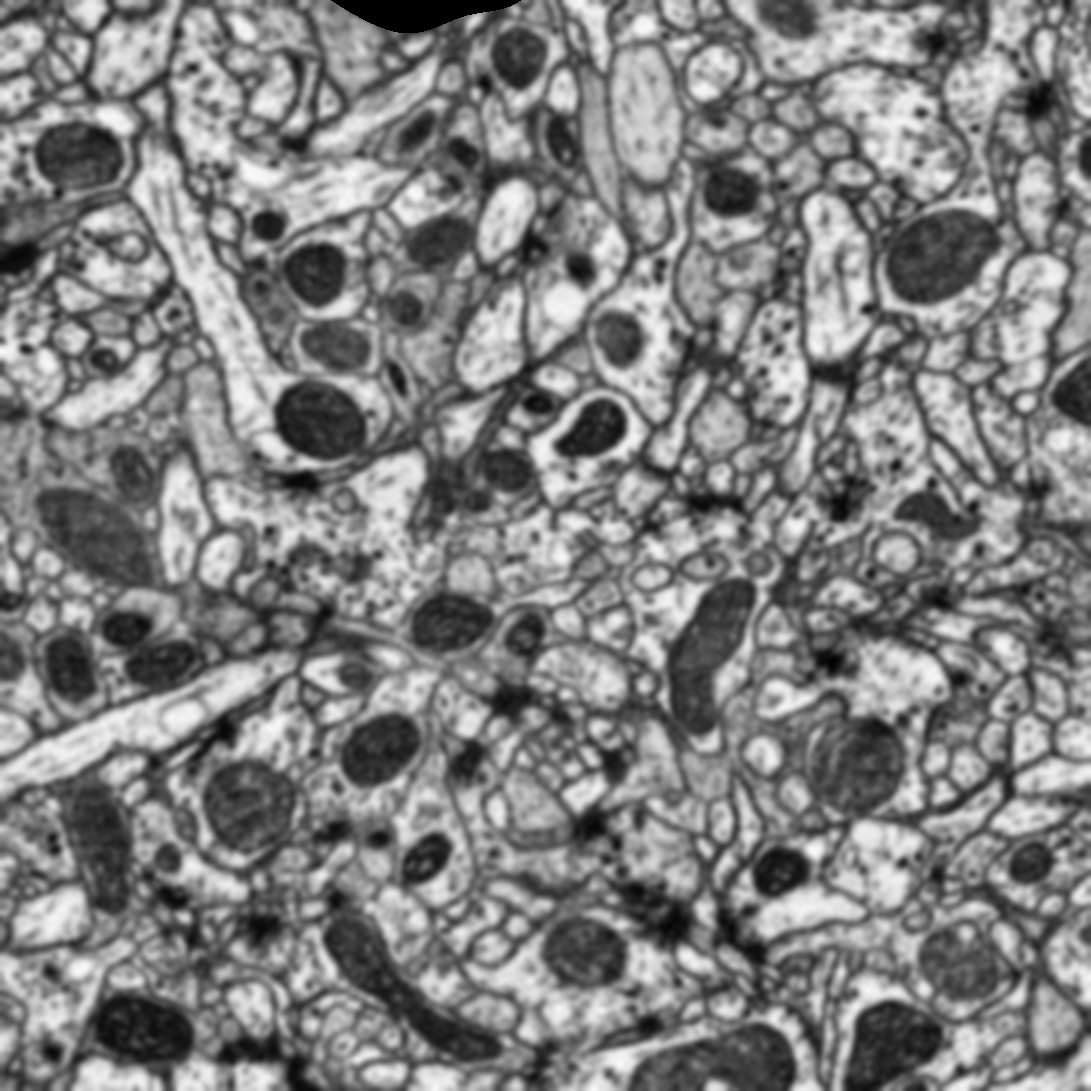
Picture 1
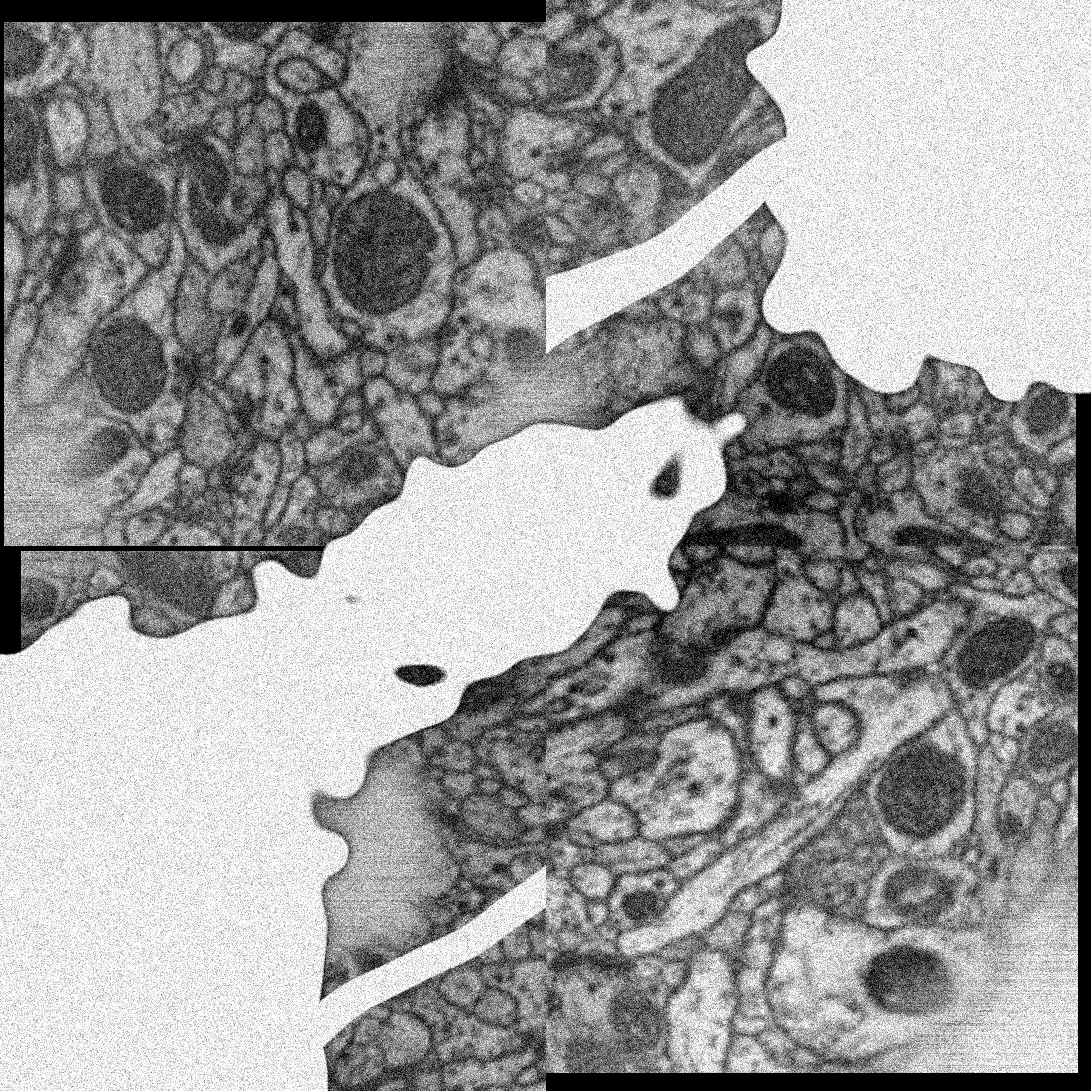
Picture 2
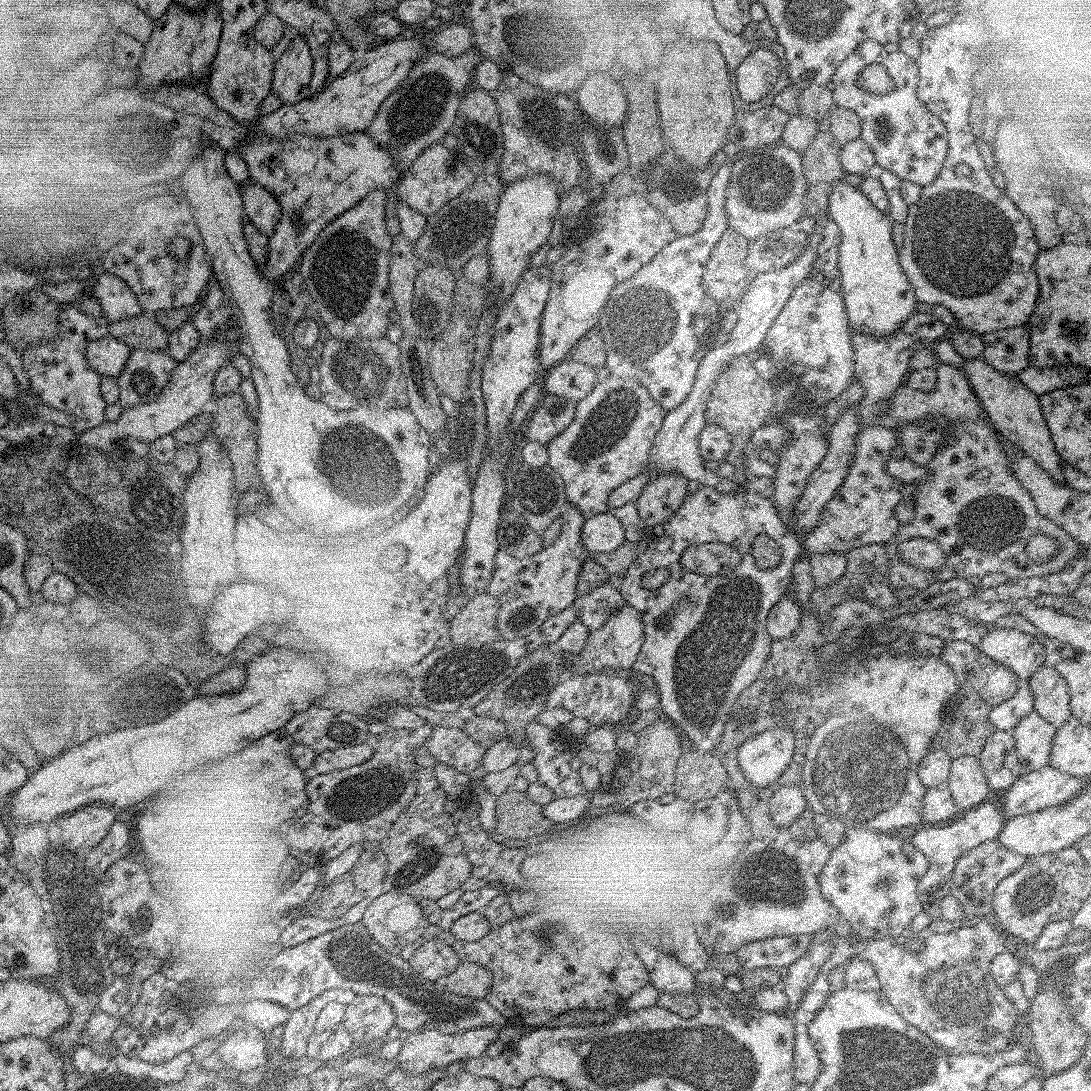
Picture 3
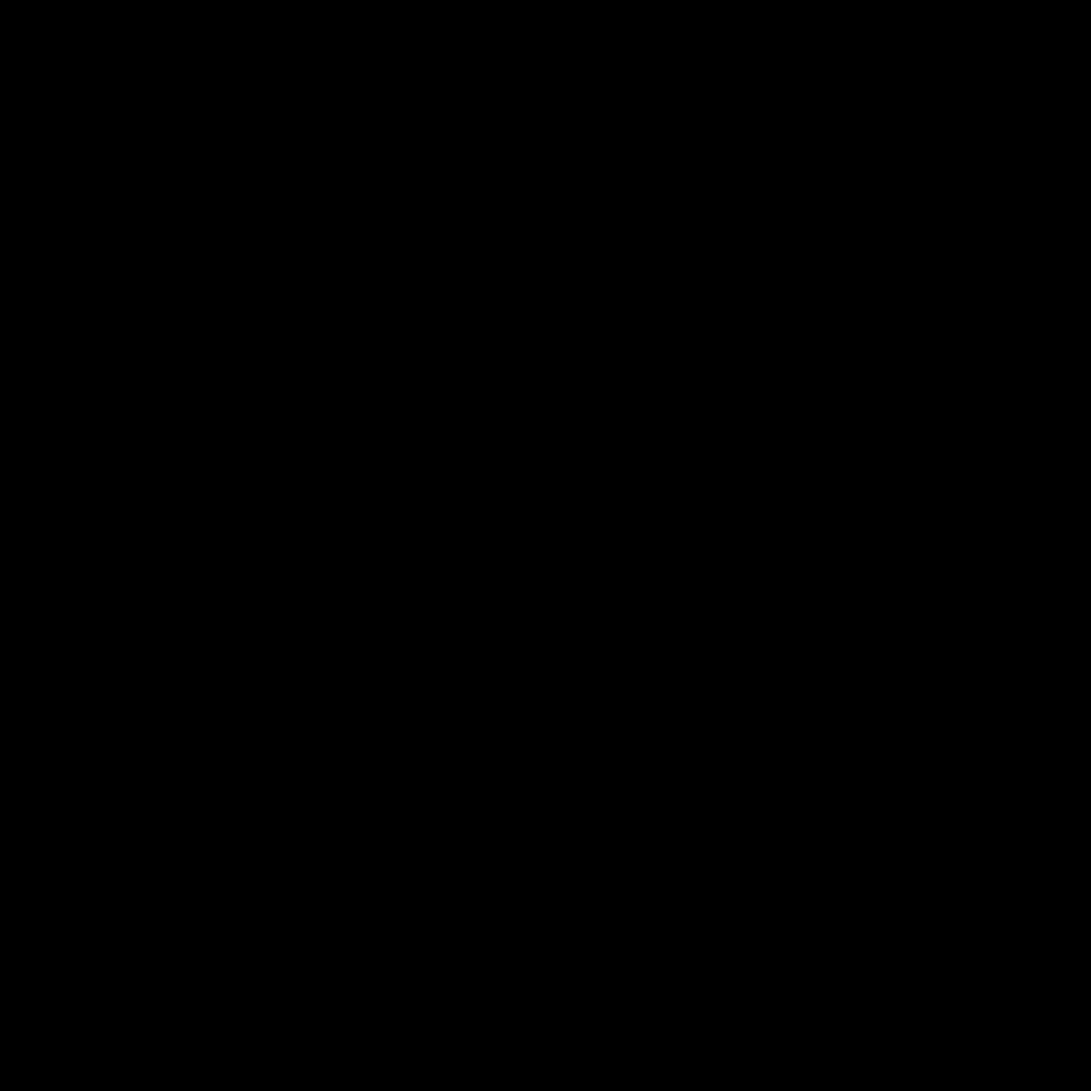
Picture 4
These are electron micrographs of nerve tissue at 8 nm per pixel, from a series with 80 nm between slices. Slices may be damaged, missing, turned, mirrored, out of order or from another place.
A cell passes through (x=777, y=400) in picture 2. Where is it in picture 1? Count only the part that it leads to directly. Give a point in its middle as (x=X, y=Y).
(x=785, y=888)

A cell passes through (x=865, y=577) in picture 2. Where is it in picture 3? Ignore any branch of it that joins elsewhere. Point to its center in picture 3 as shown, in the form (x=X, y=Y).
(x=317, y=28)

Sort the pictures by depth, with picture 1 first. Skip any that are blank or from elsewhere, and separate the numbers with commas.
1, 3, 2

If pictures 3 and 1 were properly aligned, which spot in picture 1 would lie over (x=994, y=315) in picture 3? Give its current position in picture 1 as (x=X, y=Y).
(x=948, y=318)

